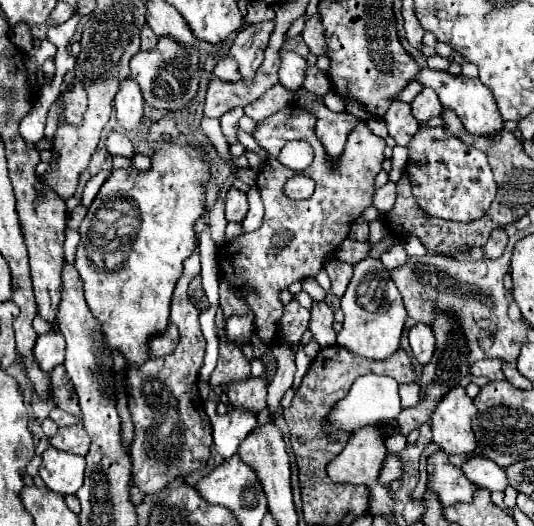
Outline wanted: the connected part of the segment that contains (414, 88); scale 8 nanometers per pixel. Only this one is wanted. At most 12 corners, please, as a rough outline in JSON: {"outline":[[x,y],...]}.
{"outline":[[413,80],[403,88],[399,100],[413,102],[423,90],[423,84]]}

